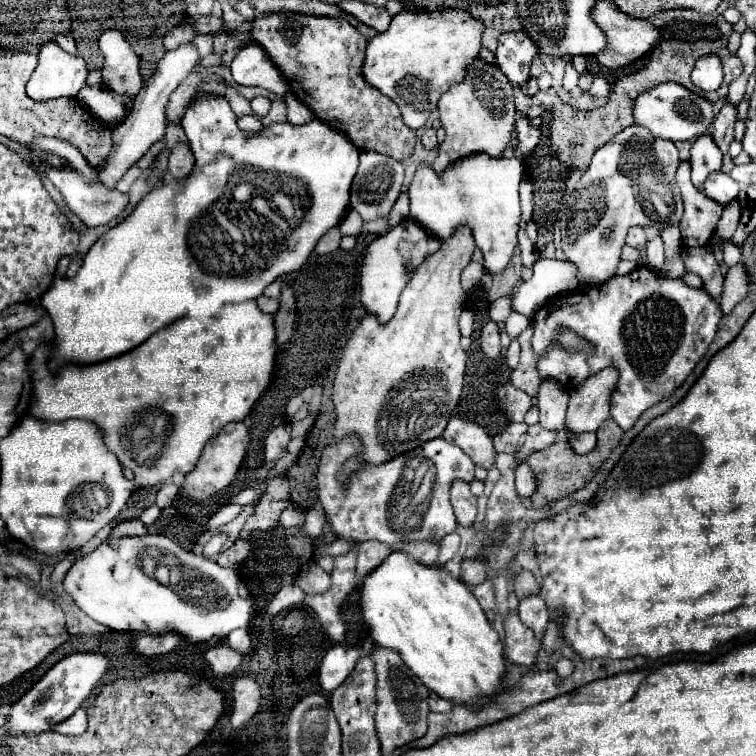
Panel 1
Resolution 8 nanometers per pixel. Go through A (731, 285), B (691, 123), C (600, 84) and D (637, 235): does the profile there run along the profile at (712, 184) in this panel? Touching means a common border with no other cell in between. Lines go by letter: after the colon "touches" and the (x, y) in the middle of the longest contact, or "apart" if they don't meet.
A: apart
B: apart
C: apart
D: apart

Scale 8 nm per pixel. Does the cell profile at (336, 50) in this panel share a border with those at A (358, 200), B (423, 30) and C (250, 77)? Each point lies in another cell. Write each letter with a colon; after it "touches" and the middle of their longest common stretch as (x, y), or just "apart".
A: touches (383, 153)
B: touches (383, 93)
C: touches (276, 67)

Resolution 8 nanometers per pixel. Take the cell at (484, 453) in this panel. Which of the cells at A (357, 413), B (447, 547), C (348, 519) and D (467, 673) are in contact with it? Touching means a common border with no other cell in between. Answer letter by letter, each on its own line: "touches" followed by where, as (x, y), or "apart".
A: touches (446, 424)
B: apart
C: touches (460, 449)
D: apart

